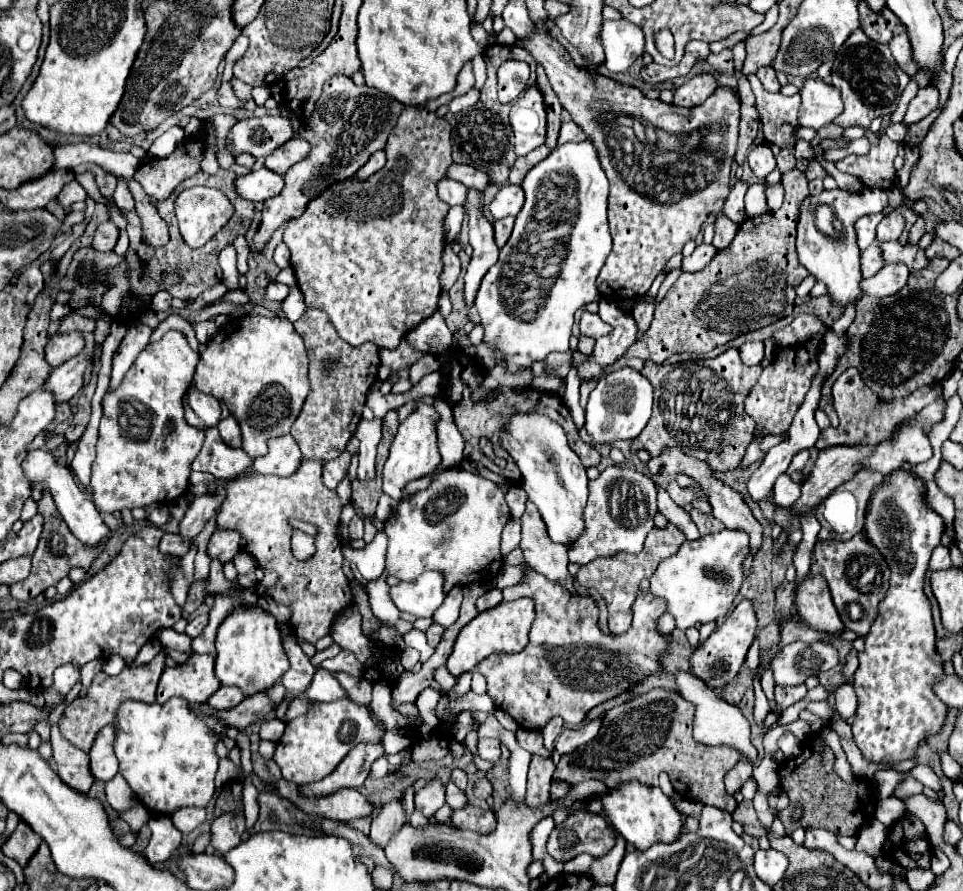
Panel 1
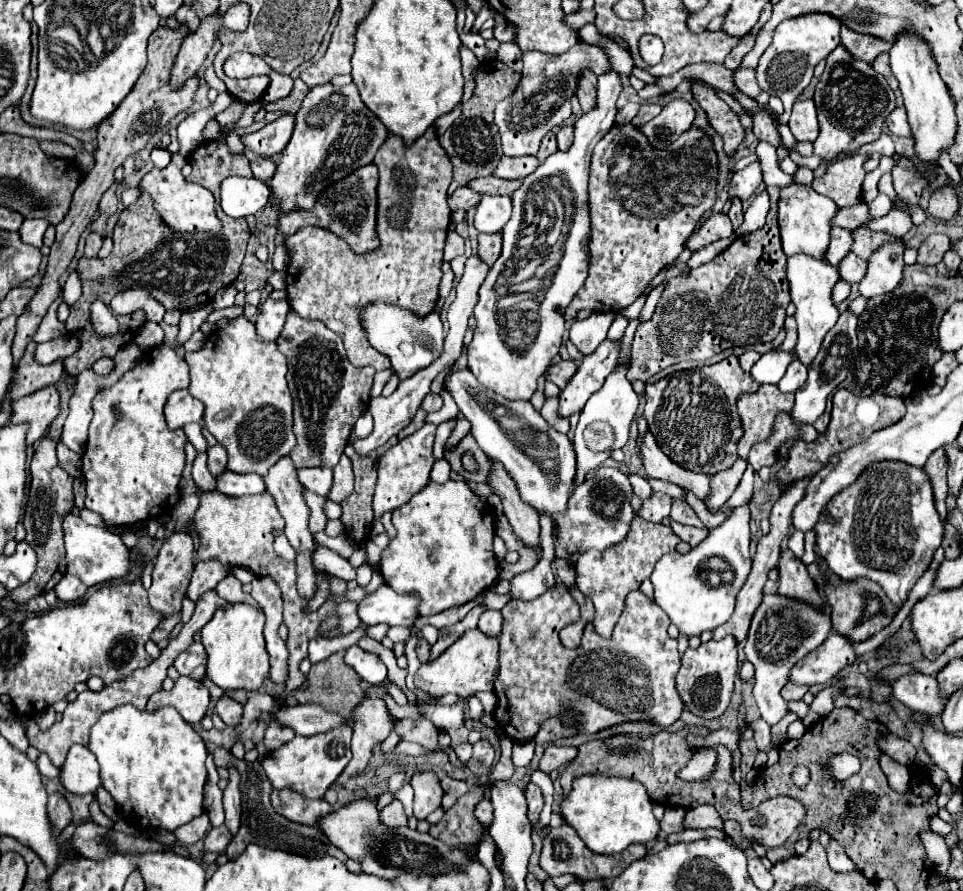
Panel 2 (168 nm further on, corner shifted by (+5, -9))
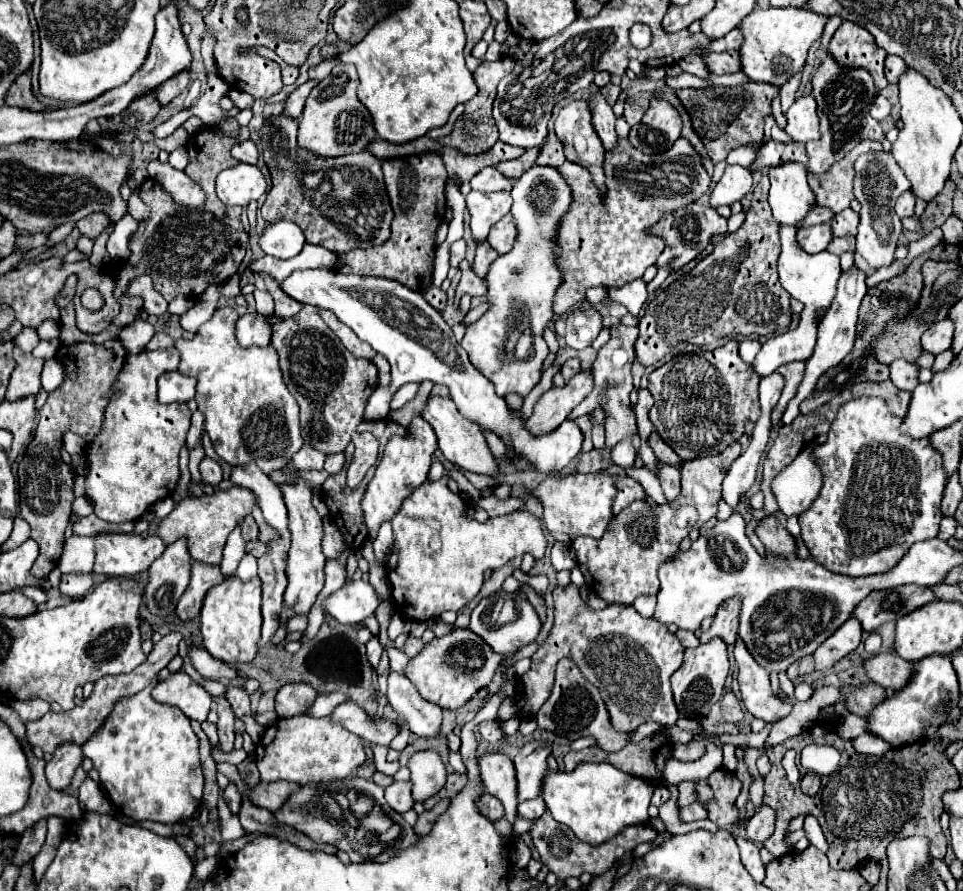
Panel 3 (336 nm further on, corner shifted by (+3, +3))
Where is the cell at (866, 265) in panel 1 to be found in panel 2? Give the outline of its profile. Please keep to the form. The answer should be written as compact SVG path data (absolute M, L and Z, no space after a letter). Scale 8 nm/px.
M849 252L849 256L839 264L839 274L849 284L861 282L861 276L865 276L865 260L861 260L859 256L853 256L853 252Z

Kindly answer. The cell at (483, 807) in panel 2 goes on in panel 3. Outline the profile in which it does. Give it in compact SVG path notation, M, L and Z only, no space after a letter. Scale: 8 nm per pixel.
M484 793L483 796L481 796L477 801L477 807L485 817L491 820L491 822L503 818L503 804L489 793Z

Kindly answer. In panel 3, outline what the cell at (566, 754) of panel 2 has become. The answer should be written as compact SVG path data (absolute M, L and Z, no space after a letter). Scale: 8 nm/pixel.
M527 742L513 758L517 772L517 800L531 800L541 794L539 786L547 772L547 756L551 754L551 742Z

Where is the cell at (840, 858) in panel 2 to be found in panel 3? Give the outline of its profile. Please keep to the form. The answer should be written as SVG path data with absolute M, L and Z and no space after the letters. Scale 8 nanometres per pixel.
M805 816L803 830L805 830L805 836L807 836L809 844L813 844L815 848L819 848L823 852L827 850L827 840L825 840L825 836L821 832L821 826L819 826L819 822L817 822L815 816Z

